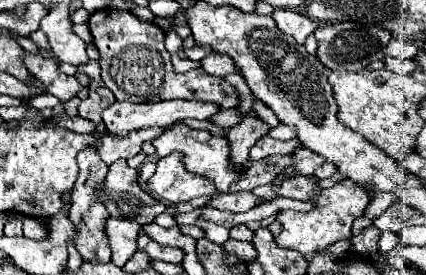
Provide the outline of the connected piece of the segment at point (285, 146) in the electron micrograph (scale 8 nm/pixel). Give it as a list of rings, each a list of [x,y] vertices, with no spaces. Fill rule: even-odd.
[[[264,136],[250,148],[250,160],[254,162],[254,160],[264,160],[264,158],[274,156],[274,154],[290,154],[298,144],[300,142],[296,138],[282,142],[282,140],[274,140],[270,136]]]

